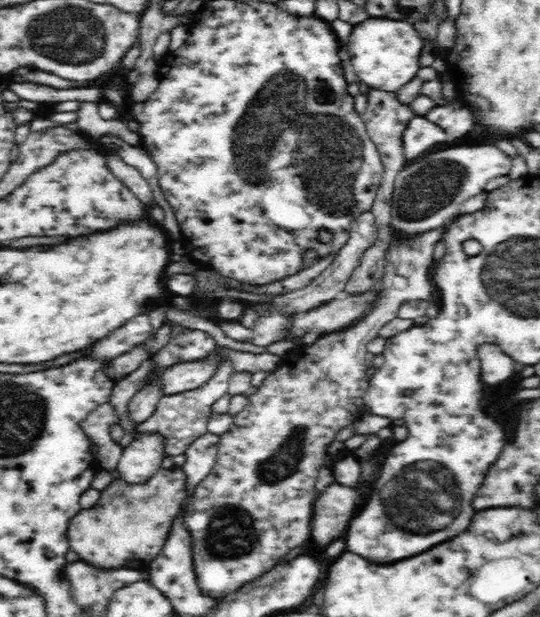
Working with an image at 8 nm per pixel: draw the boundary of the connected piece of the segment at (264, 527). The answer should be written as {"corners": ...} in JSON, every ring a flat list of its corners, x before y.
{"corners":[[450,223,426,232,424,237,420,237,420,245,411,245,411,248,396,249,392,243,386,257,387,270,380,289,381,298,372,315,351,328,322,335,313,344,285,354,279,368,266,376,254,395,247,397,242,411,234,416,232,427,221,434,214,468,194,485,182,513,182,524,188,531,194,559,193,575,202,596,226,597,247,581,268,571,282,557,290,555,292,549,311,541,315,528,315,505,321,494,314,485,320,469,326,466,327,457,331,455,328,446,338,431,359,417,368,417,370,412,366,398,369,381,365,379,369,368,368,342,382,335,385,325,396,317,398,307,408,299,436,303,438,287,432,277,436,265,434,247,446,237,448,227]]}

